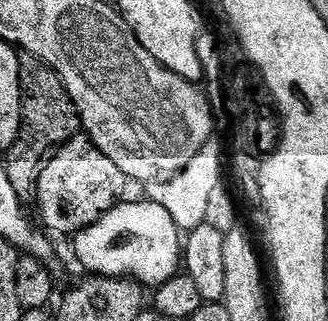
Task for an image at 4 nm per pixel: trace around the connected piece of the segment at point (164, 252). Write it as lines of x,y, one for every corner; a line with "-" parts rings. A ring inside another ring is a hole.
151,200
144,202
121,201
93,224
75,235
76,258
88,269
87,273
102,278
130,278
148,288
161,286
170,280
182,266
182,231
170,220
170,212

